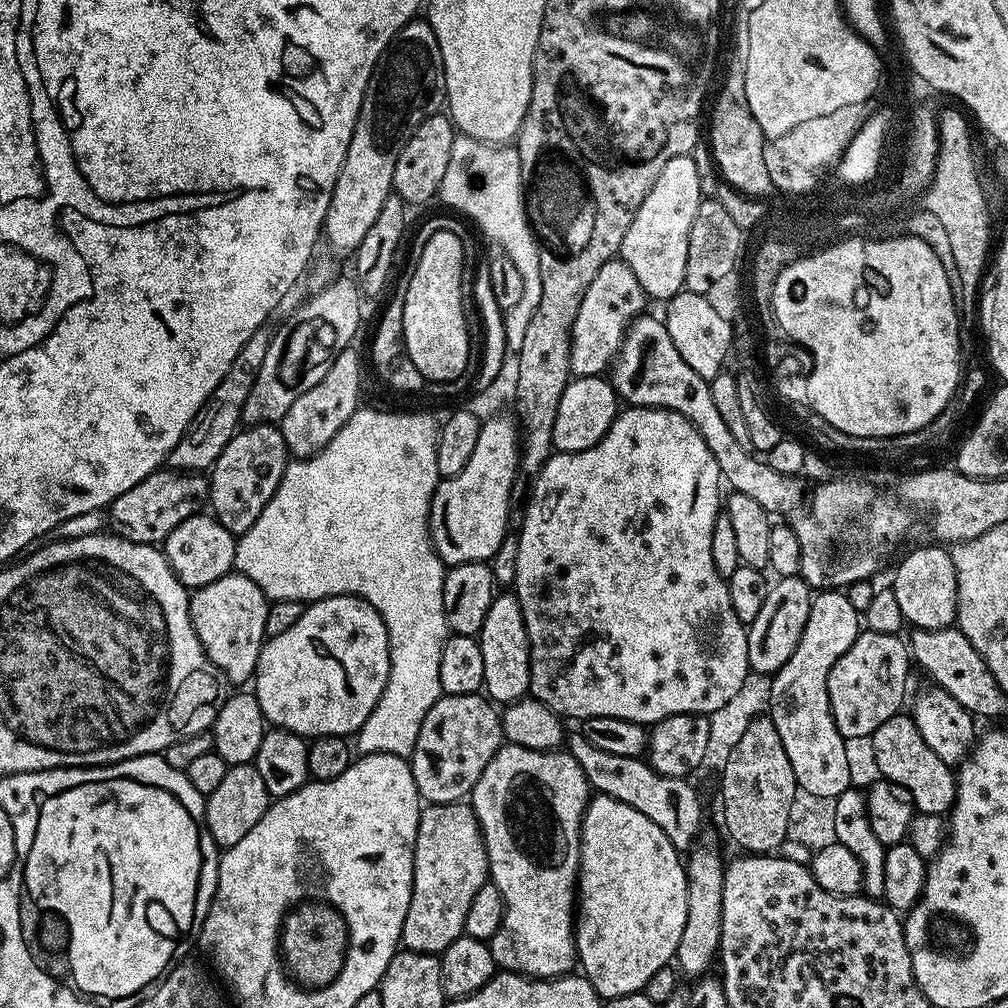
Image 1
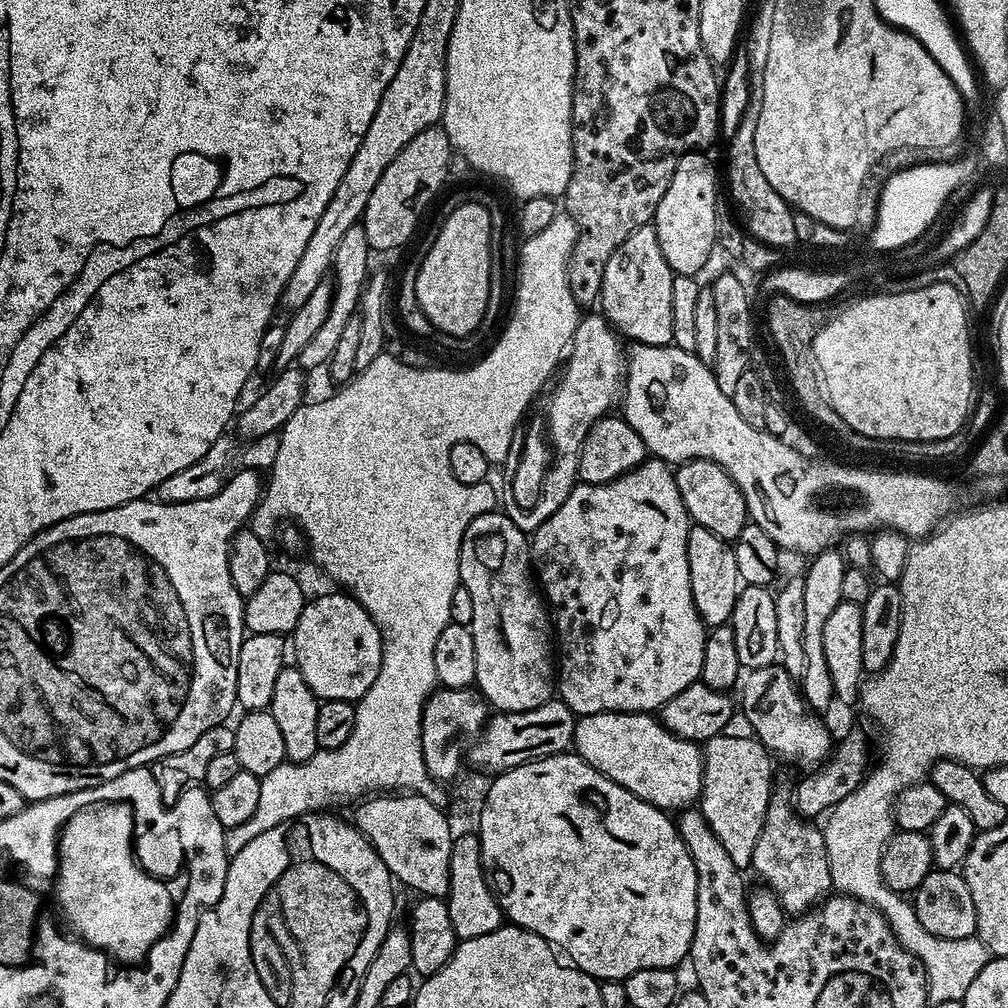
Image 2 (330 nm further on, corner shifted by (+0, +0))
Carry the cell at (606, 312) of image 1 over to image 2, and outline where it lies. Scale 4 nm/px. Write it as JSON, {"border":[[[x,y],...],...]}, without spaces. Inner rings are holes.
{"border":[[[652,224],[642,226],[610,254],[606,274],[602,274],[602,290],[598,308],[621,337],[637,344],[672,343],[672,307],[670,286],[673,273],[668,260],[662,258],[658,234]]]}

